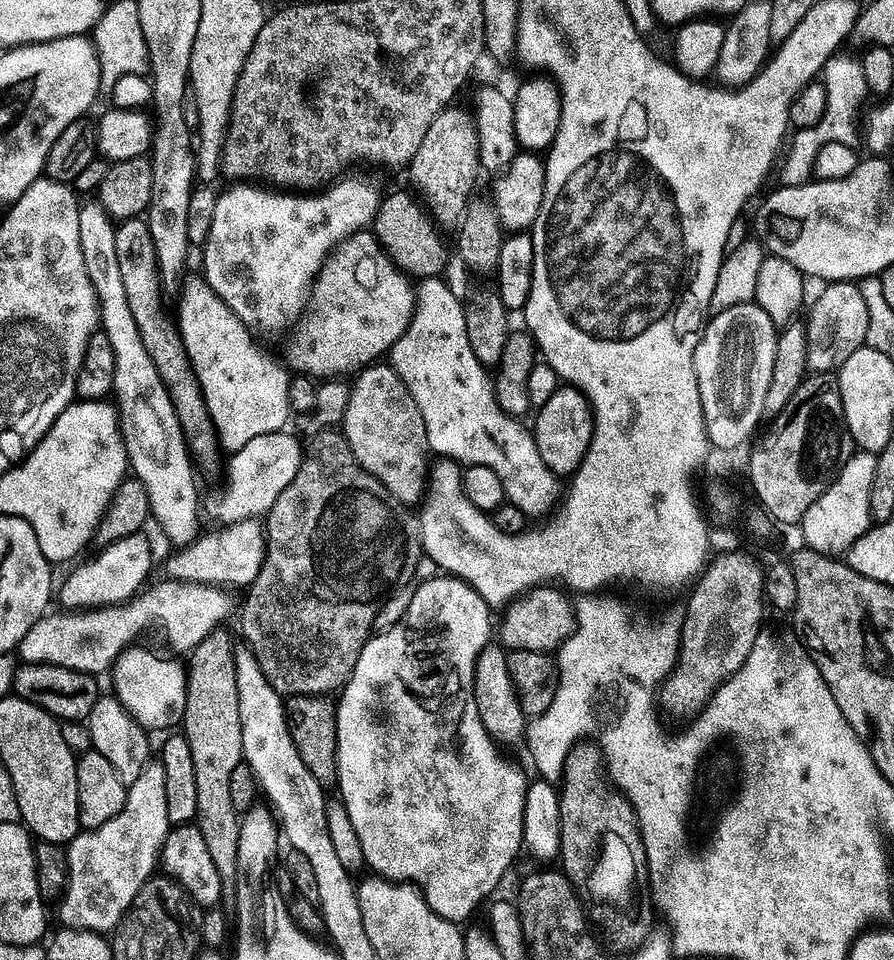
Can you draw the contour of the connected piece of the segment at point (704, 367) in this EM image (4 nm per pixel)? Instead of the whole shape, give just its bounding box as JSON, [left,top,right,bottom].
[696,302,778,421]

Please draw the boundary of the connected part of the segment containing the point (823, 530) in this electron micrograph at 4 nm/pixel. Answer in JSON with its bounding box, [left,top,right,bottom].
[802,451,877,558]

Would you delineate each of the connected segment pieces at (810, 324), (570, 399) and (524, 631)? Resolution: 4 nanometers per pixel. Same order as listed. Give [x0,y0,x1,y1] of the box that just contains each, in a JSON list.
[[806,282,870,374],[534,386,595,478],[498,586,576,653]]

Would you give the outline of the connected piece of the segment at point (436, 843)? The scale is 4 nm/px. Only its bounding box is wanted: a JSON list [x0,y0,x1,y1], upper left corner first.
[337,618,530,926]

